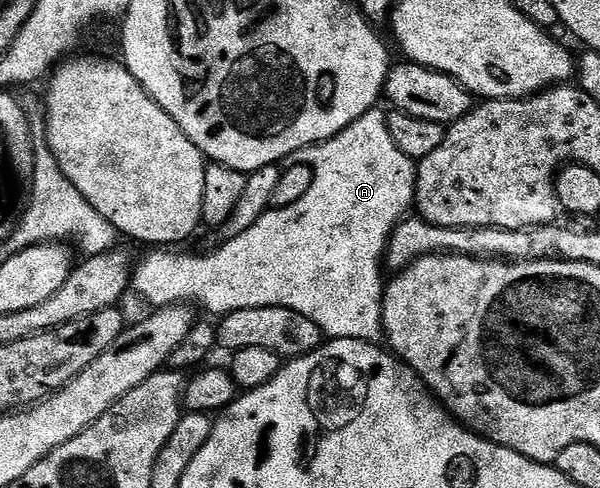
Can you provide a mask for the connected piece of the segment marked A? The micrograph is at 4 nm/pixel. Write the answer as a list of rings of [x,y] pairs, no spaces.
[[[375,110],[356,118],[340,134],[336,134],[331,140],[325,140],[322,144],[313,144],[311,148],[305,149],[305,159],[314,169],[314,181],[308,194],[300,198],[300,202],[292,202],[287,208],[271,208],[263,214],[256,226],[248,226],[244,234],[240,234],[231,240],[222,240],[219,248],[206,252],[203,256],[189,256],[188,253],[178,250],[154,250],[151,256],[143,258],[132,272],[132,288],[138,291],[148,303],[154,304],[155,309],[167,308],[169,304],[184,304],[197,306],[199,309],[207,308],[215,318],[221,318],[235,312],[236,310],[252,310],[253,308],[267,308],[268,306],[284,306],[288,310],[296,310],[296,314],[304,314],[304,318],[316,322],[320,326],[323,337],[331,340],[365,340],[367,342],[378,342],[383,339],[382,331],[382,294],[384,291],[383,257],[386,255],[386,245],[390,243],[390,233],[400,221],[411,211],[414,204],[414,183],[418,177],[415,161],[408,158],[408,154],[401,152],[392,142],[392,136],[388,134],[386,126],[386,112]]]

